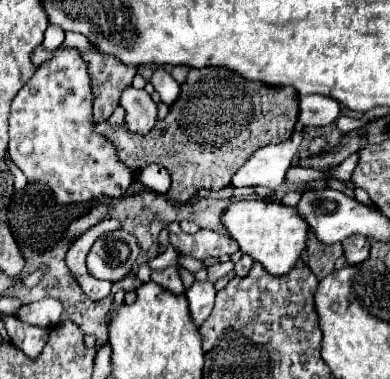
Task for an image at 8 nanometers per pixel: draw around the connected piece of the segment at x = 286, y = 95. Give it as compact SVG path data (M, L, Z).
M192 69L182 85L180 101L170 107L168 117L150 133L132 133L126 121L122 125L100 121L98 131L120 147L120 157L124 157L128 167L140 169L146 163L164 165L172 177L166 195L178 203L188 203L194 189L220 191L228 187L240 165L254 151L288 141L296 121L298 95L292 87L266 87L264 83L244 81L234 71L224 69Z

